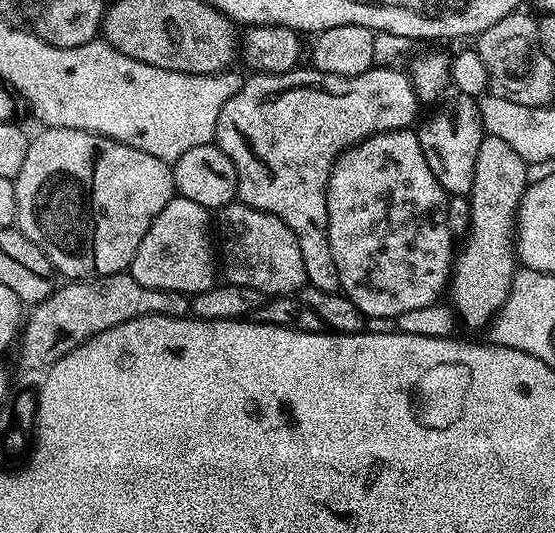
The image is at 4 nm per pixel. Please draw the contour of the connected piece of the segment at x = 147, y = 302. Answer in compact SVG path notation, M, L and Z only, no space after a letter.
M129 272L93 279L70 279L62 284L55 288L52 295L48 295L48 299L33 306L25 314L24 324L20 330L20 346L22 345L22 361L30 369L45 370L76 347L83 345L89 337L95 337L100 331L108 331L128 319L147 317L149 313L159 313L165 317L185 317L190 313L190 297L187 294L144 287L144 283L130 276Z

